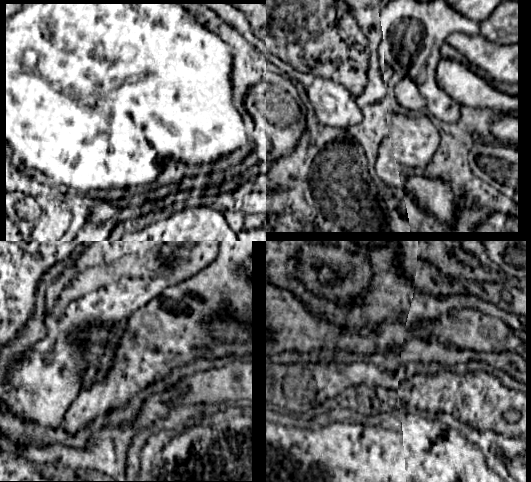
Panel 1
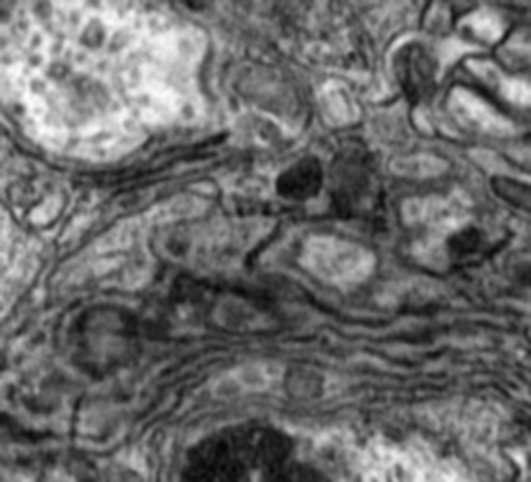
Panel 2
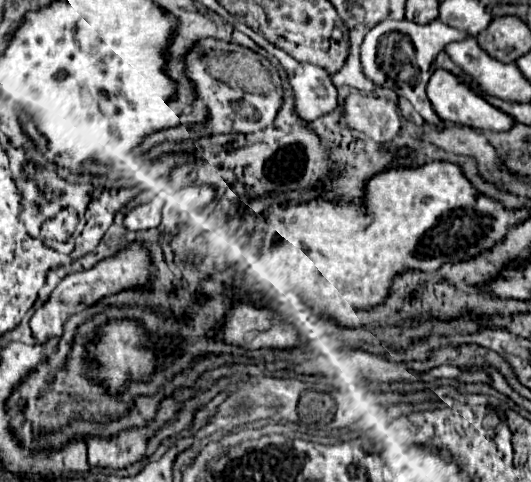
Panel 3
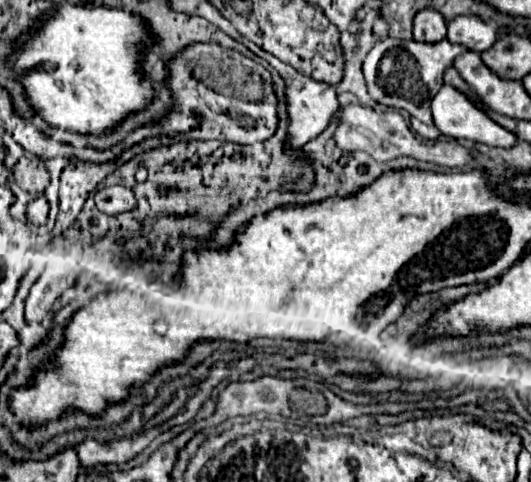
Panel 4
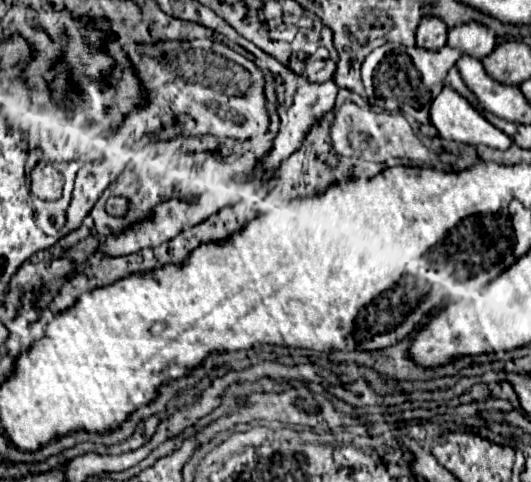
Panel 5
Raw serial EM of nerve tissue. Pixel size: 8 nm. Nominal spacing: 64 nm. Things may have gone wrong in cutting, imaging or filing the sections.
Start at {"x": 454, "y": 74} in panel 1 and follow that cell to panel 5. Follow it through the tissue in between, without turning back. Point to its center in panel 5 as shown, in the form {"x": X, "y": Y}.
{"x": 454, "y": 119}

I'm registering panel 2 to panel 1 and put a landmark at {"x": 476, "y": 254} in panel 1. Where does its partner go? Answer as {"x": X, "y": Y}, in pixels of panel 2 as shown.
{"x": 483, "y": 267}

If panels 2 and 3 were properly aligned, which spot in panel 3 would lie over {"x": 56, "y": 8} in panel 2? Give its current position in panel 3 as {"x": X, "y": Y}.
{"x": 58, "y": 12}

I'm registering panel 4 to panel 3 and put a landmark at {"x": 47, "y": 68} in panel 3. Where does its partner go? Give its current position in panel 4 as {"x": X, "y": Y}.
{"x": 37, "y": 62}

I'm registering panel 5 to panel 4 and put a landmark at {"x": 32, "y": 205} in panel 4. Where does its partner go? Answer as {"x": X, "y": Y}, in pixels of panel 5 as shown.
{"x": 46, "y": 209}

